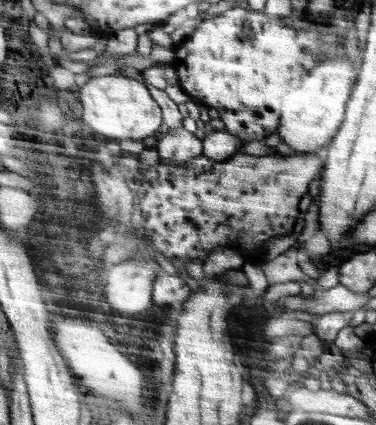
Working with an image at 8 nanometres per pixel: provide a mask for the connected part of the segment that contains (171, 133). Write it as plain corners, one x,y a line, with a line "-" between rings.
180,127
166,131
166,140
158,147
160,159
166,163
176,163
178,167
188,167
188,163
201,155
203,144
193,133

